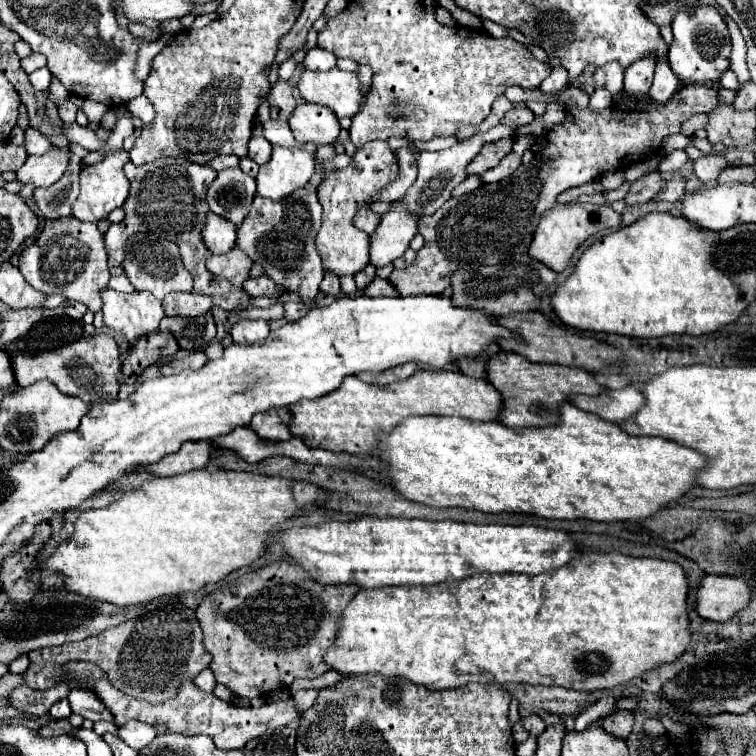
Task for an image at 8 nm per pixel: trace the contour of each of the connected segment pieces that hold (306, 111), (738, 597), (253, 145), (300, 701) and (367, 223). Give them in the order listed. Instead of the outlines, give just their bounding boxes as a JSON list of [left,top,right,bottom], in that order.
[[288,105,340,143],[696,575,750,621],[248,137,272,165],[292,689,318,711],[354,205,380,235]]

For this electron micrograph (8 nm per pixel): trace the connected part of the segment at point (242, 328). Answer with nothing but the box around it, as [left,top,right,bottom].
[230,319,270,343]

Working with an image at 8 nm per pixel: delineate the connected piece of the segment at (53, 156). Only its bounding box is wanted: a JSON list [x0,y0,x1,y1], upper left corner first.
[16,147,72,187]

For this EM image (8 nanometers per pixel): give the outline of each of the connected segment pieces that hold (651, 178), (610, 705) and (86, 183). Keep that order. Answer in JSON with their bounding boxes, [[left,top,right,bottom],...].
[[624,171,666,205],[574,698,616,731],[72,153,130,221]]

